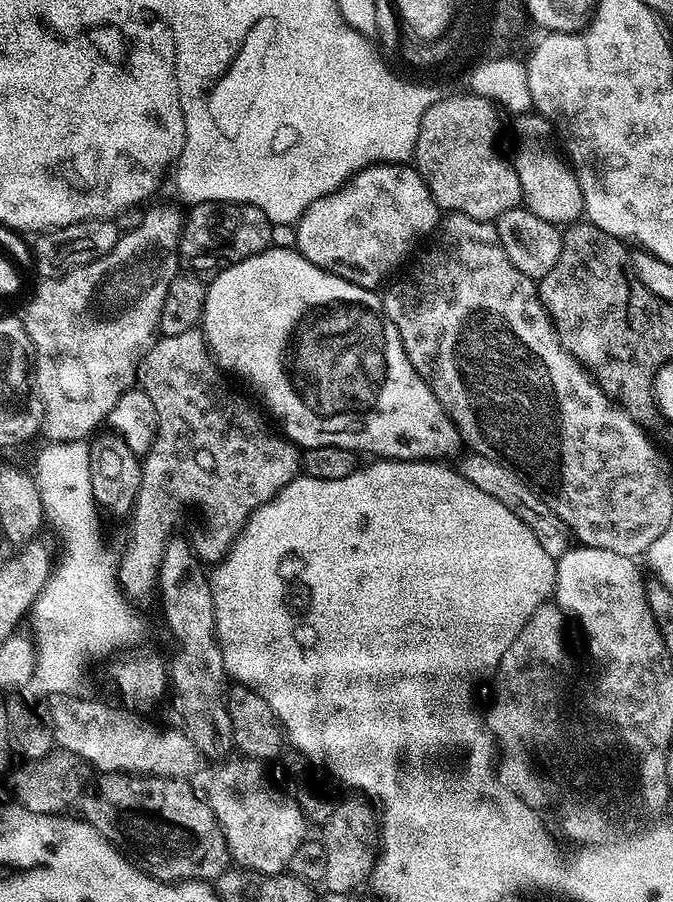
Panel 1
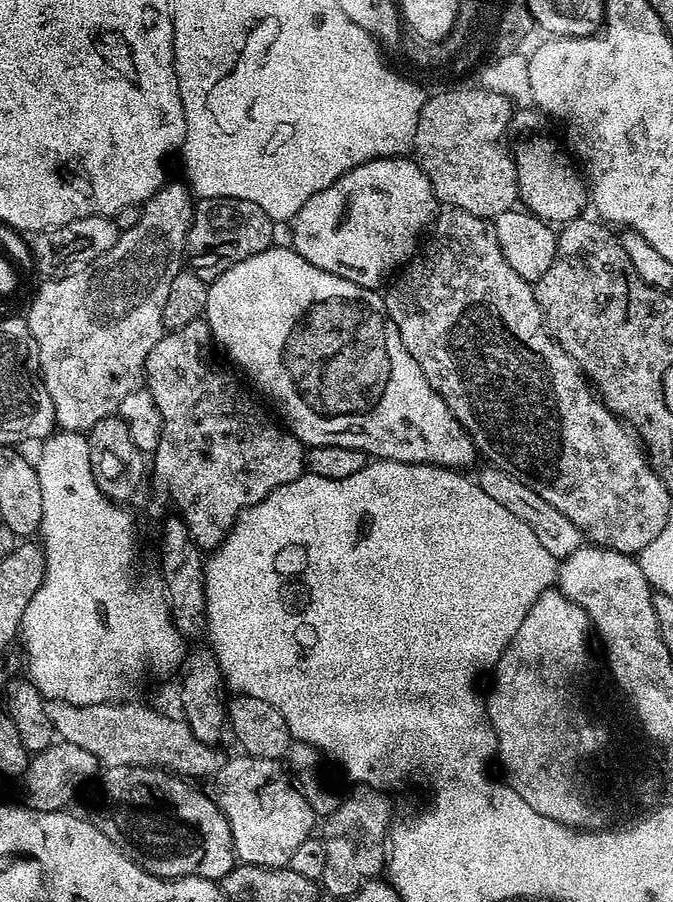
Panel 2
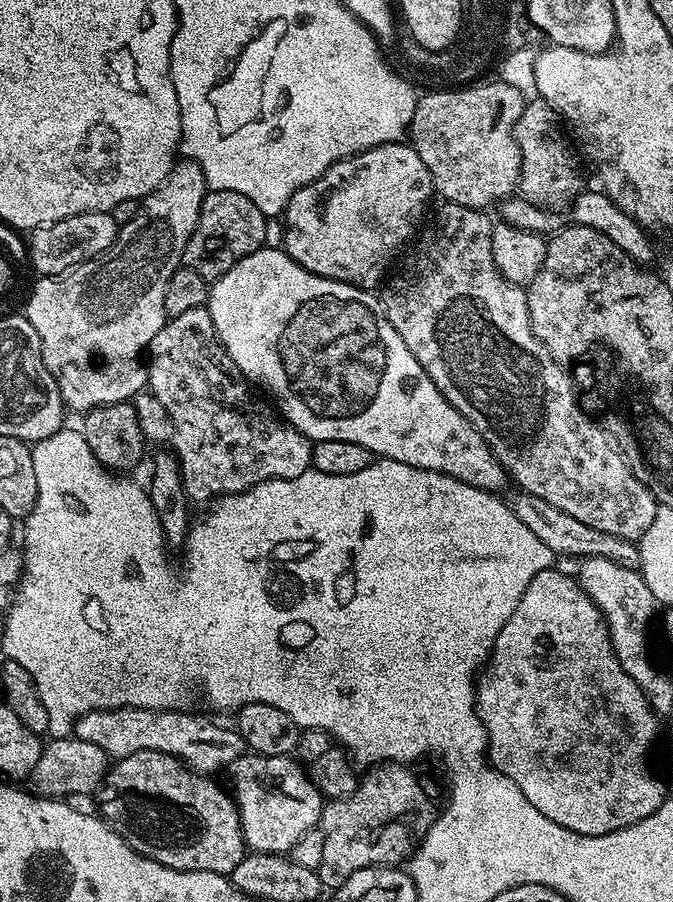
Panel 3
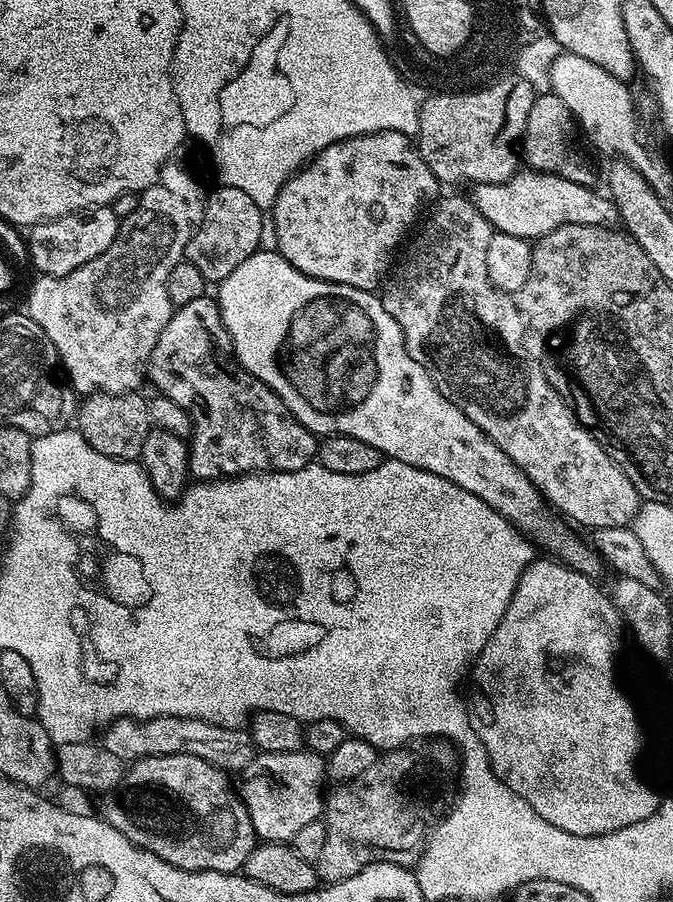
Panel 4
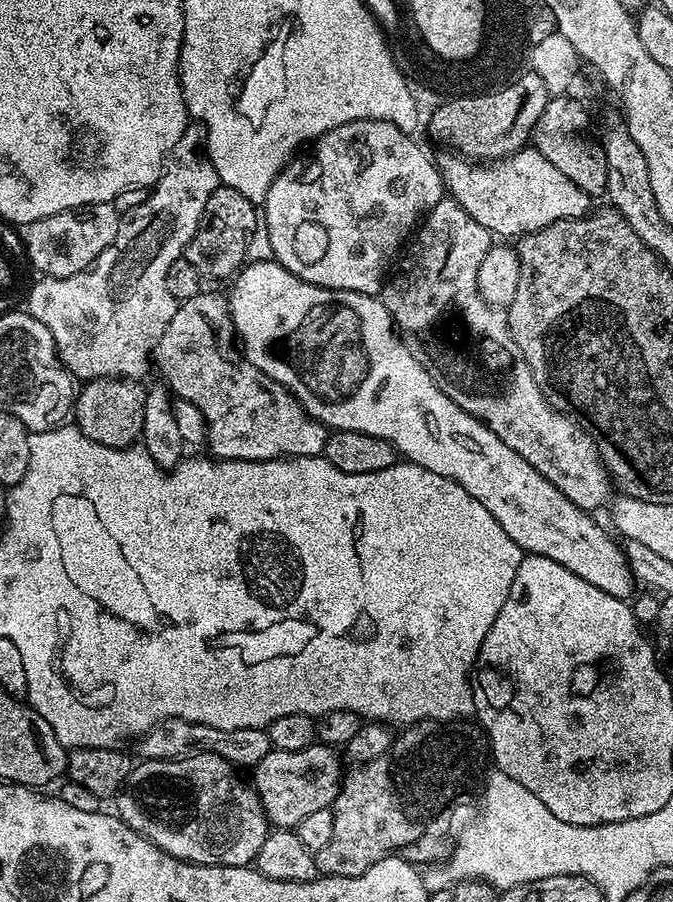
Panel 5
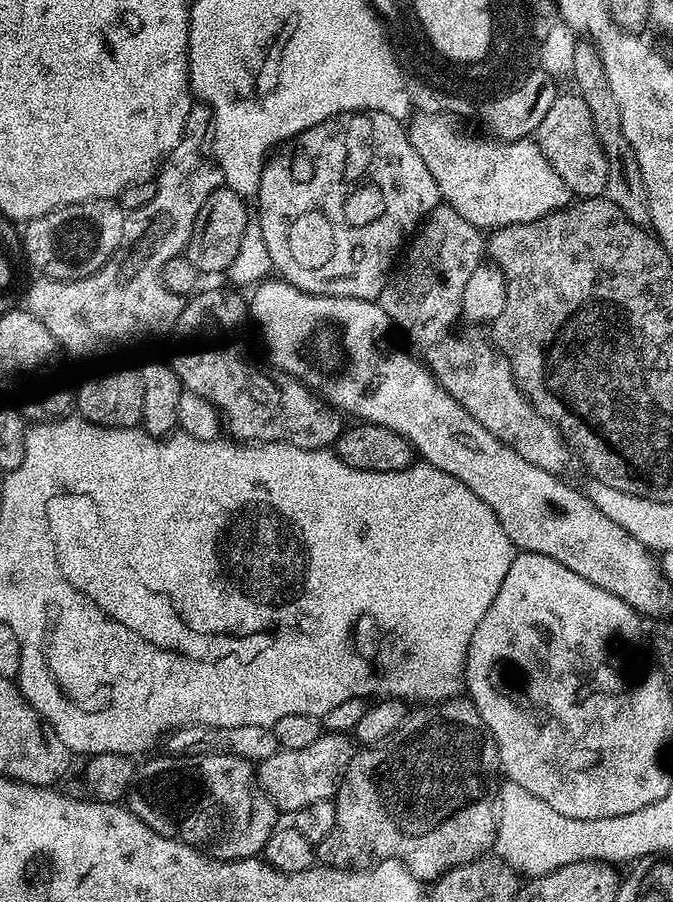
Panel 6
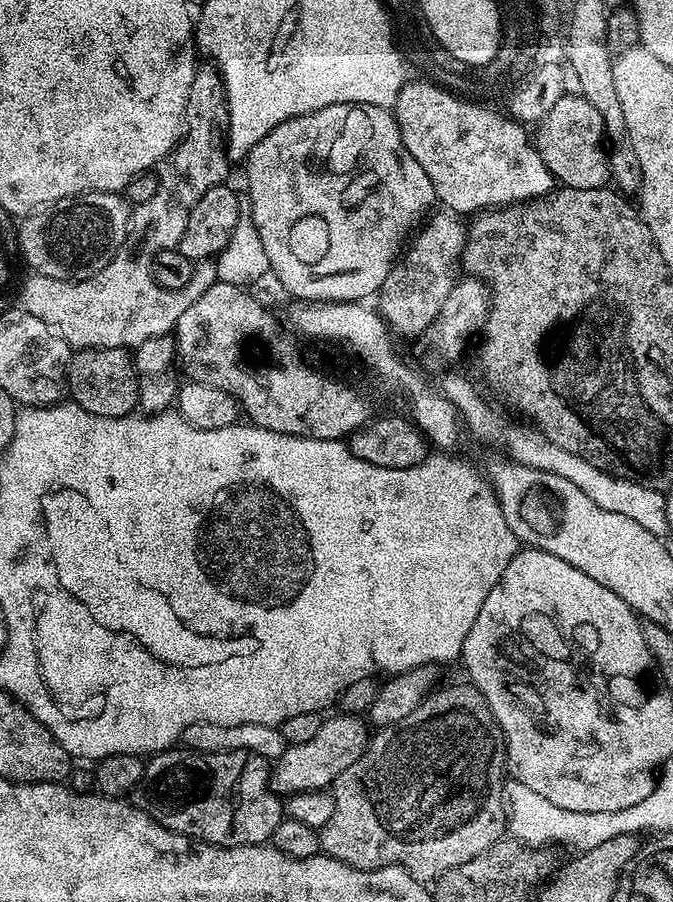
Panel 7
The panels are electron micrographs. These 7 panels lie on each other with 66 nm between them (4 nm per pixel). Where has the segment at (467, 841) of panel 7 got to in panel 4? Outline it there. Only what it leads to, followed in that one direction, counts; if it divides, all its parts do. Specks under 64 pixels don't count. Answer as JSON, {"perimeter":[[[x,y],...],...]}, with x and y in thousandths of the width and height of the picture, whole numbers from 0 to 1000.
{"perimeter":[[[637,818],[560,837],[556,847],[538,858],[517,868],[495,873],[495,878],[486,879],[478,901],[484,916],[484,933],[478,937],[478,947],[473,947],[467,956],[471,972],[481,980],[501,980],[532,969],[545,958],[554,956],[611,959],[626,948],[639,922],[634,909],[642,900],[642,887],[651,886],[654,877],[669,873],[672,868],[676,870],[679,865],[681,830],[670,820]]]}

